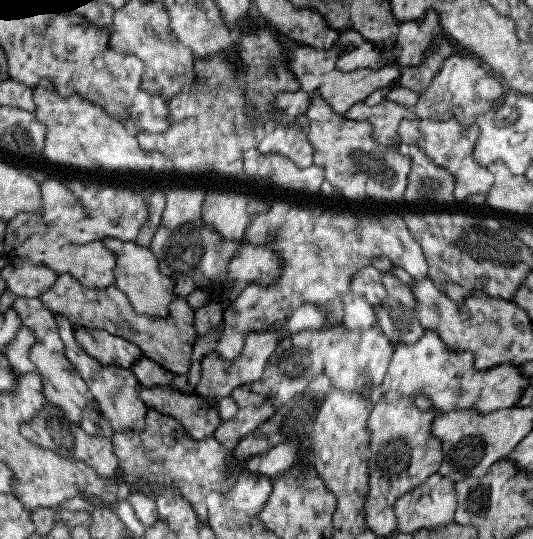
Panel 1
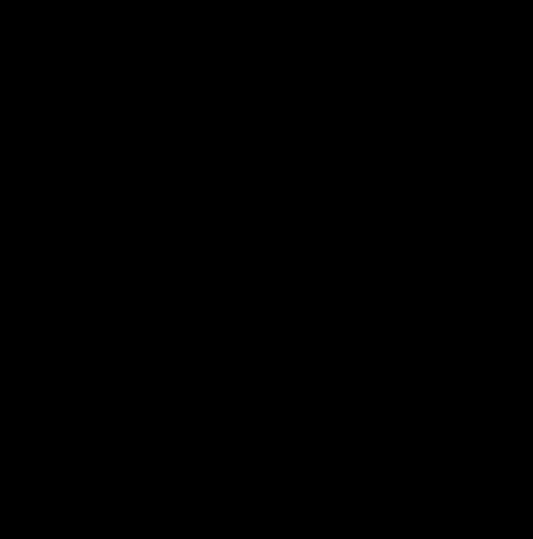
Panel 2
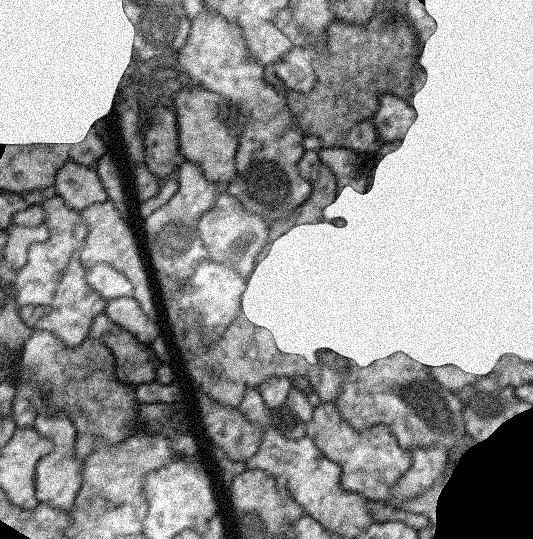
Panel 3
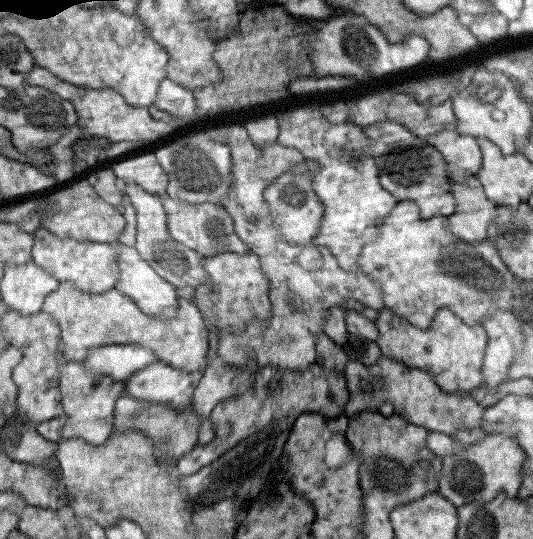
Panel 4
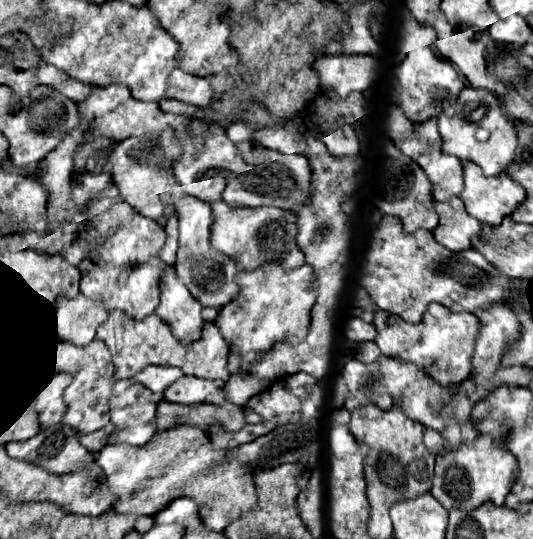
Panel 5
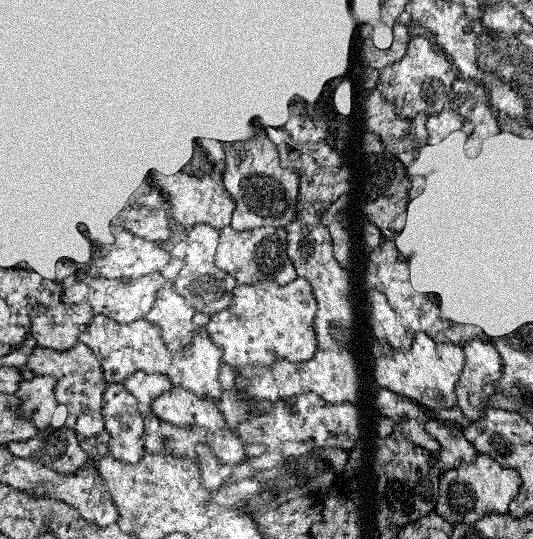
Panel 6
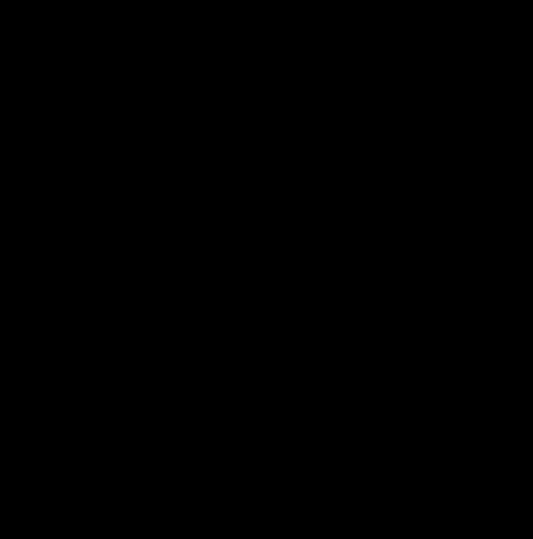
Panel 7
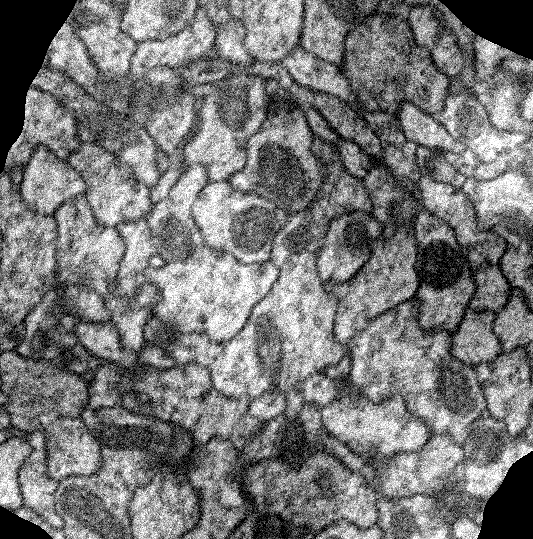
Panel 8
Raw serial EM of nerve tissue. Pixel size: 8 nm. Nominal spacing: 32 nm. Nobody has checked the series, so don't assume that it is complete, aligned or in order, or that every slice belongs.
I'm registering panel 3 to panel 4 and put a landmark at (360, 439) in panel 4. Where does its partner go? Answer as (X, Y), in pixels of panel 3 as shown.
(244, 489)

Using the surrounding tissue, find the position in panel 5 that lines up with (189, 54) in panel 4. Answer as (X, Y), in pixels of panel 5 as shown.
(199, 41)

